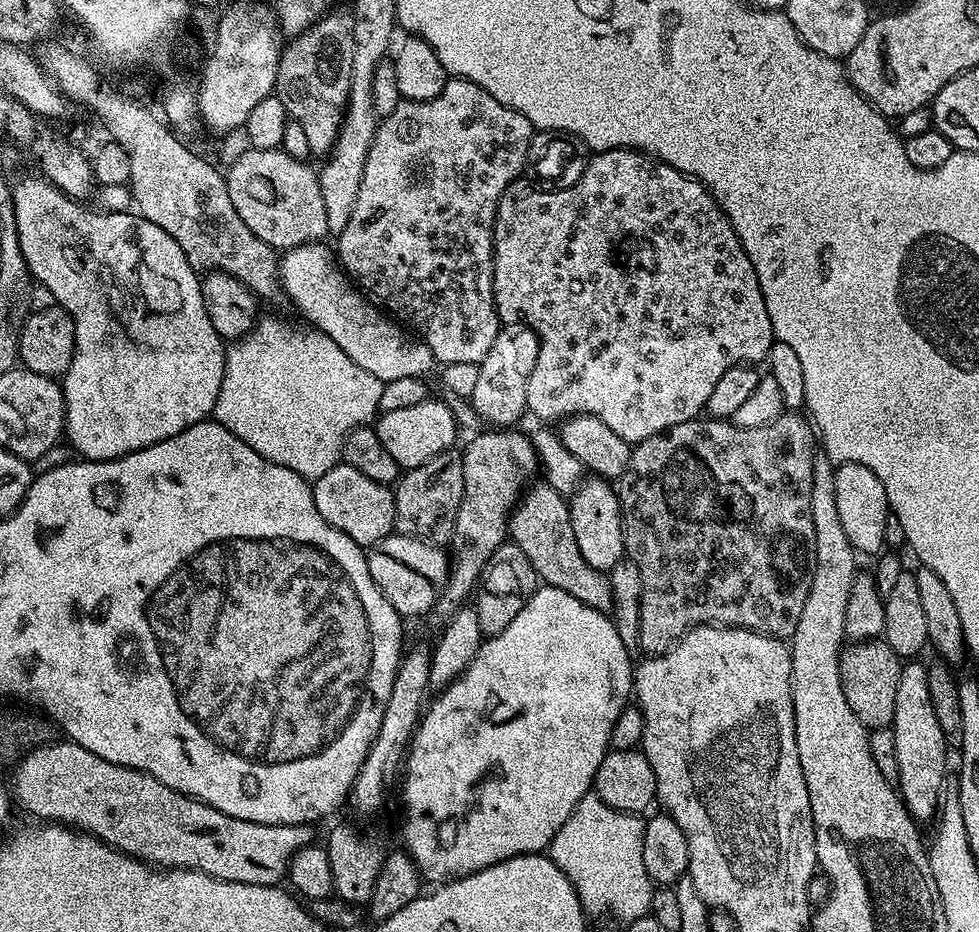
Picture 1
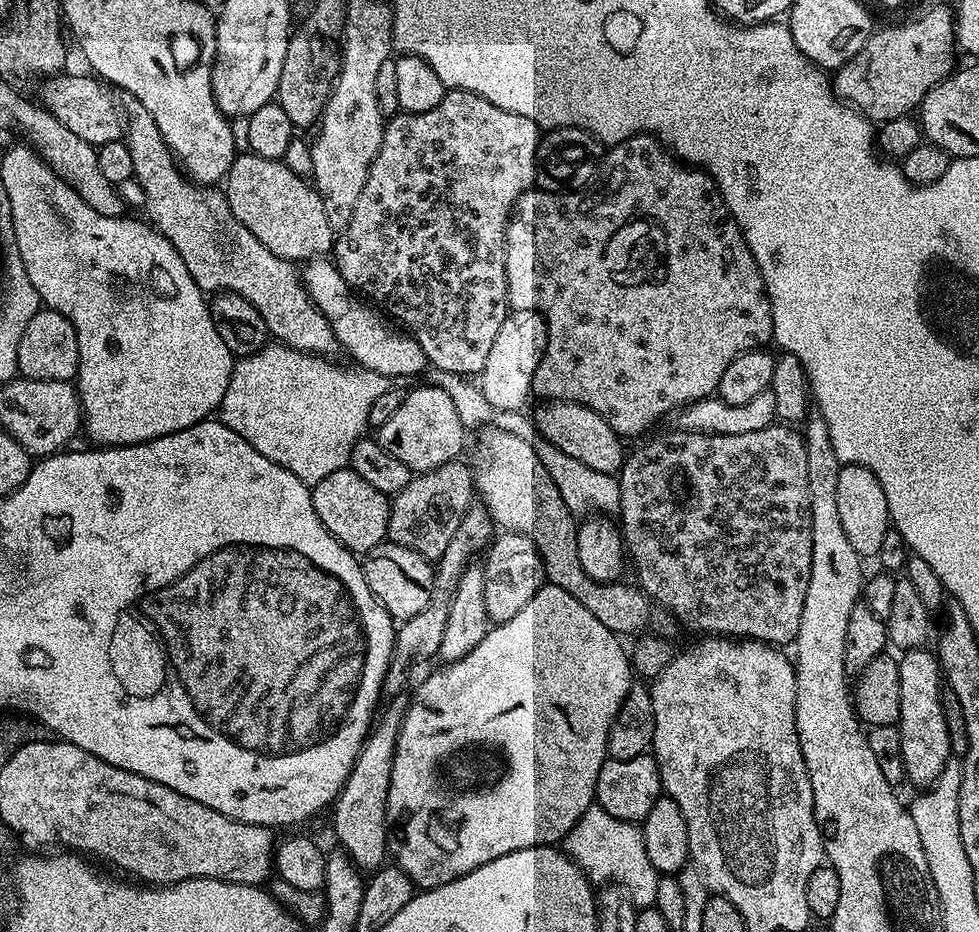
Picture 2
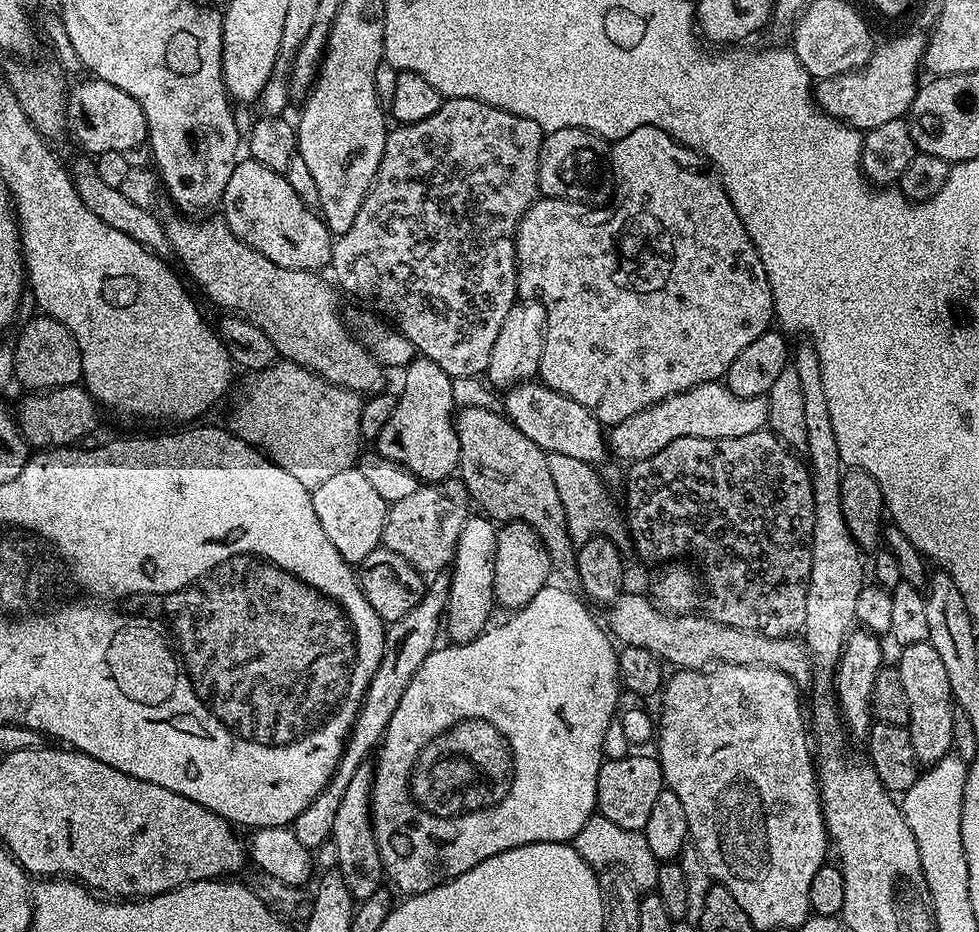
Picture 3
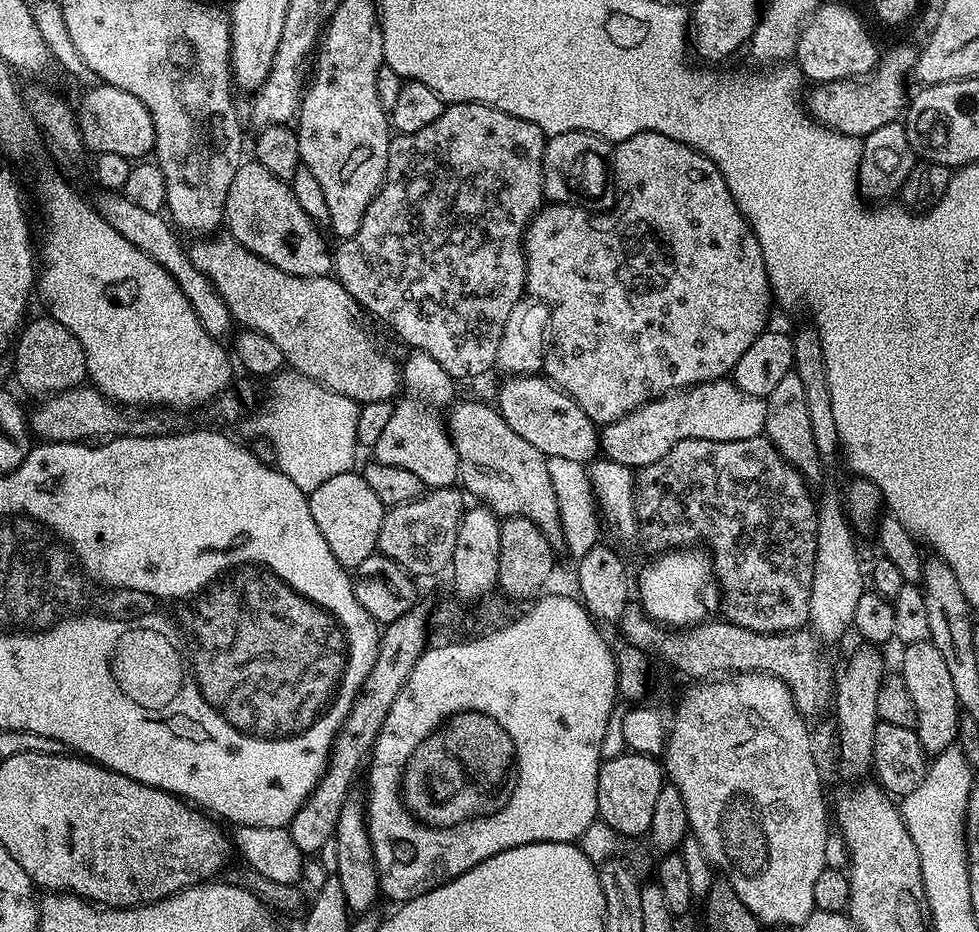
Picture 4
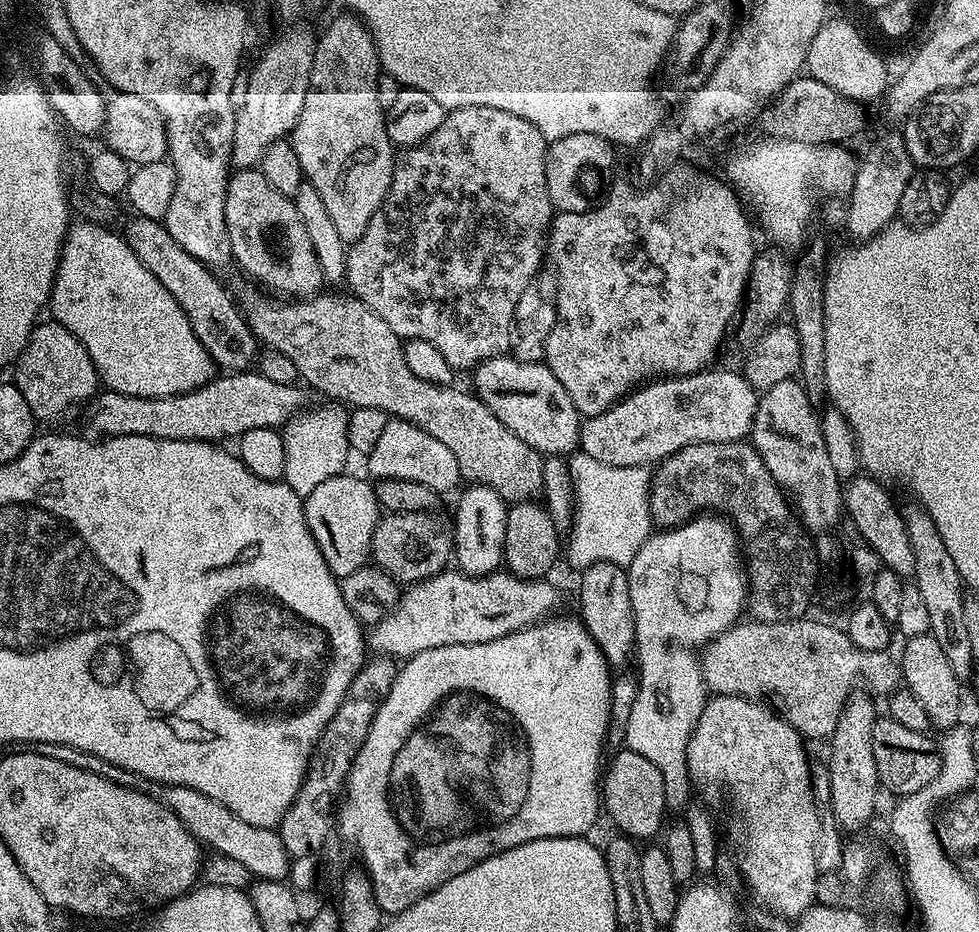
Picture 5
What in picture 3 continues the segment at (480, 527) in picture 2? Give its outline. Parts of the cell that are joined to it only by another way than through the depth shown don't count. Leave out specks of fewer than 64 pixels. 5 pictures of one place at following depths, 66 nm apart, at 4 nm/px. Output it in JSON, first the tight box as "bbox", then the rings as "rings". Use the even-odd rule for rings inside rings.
{"bbox":[290,574,448,850],"rings":[[[444,574],[437,575],[436,580],[427,585],[424,597],[402,618],[391,621],[387,625],[384,634],[384,649],[382,650],[382,662],[378,662],[378,670],[374,670],[374,678],[370,678],[370,686],[366,690],[364,700],[360,703],[360,712],[356,715],[356,721],[348,731],[348,741],[344,743],[344,749],[340,755],[338,766],[330,778],[330,782],[320,791],[318,798],[298,814],[290,827],[292,833],[310,850],[317,850],[329,843],[334,830],[334,818],[338,815],[338,806],[342,806],[342,794],[346,794],[346,785],[350,778],[354,778],[354,770],[362,766],[369,759],[368,751],[375,749],[384,739],[384,731],[394,718],[394,710],[398,710],[398,702],[402,702],[402,694],[406,694],[406,686],[410,686],[410,678],[426,662],[426,658],[437,647],[436,635],[442,632],[442,617],[448,610],[448,581]]]}

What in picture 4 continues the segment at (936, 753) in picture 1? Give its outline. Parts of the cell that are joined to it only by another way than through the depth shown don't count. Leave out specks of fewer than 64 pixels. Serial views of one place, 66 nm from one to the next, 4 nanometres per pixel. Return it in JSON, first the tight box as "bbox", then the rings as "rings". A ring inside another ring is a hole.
{"bbox":[898,639,962,754],"rings":[[[929,639],[903,645],[902,651],[904,651],[904,657],[900,660],[898,672],[906,682],[906,690],[910,690],[912,706],[916,710],[916,726],[914,729],[916,737],[922,742],[925,752],[929,754],[935,754],[953,747],[956,744],[956,735],[960,729],[962,709],[958,698],[954,694],[954,685],[950,679],[946,661],[942,659],[942,654],[938,651],[938,646],[934,646]]]}

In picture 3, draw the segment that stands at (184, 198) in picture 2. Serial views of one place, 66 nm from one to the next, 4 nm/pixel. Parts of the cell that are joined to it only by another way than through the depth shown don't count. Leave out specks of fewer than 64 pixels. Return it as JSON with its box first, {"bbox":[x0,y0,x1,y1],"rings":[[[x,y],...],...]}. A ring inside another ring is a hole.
{"bbox":[164,217,385,394],"rings":[[[177,217],[174,220],[166,220],[164,224],[168,245],[173,253],[177,252],[180,255],[180,260],[189,274],[200,283],[201,288],[214,303],[221,304],[224,310],[239,314],[254,326],[261,328],[266,338],[274,342],[277,353],[283,359],[301,364],[303,368],[318,373],[323,380],[361,394],[375,394],[385,387],[385,369],[360,343],[346,320],[340,317],[340,304],[336,301],[337,289],[320,277],[323,275],[315,271],[294,270],[278,266],[278,262],[270,262],[270,258],[258,254],[258,250],[254,250],[245,240],[232,233],[230,226],[221,217]]]}

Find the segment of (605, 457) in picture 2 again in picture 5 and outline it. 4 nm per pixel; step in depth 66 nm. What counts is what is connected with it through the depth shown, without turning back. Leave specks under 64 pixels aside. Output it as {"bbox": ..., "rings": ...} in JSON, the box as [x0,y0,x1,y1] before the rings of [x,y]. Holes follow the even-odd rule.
{"bbox":[471,354,582,458],"rings":[[[501,354],[476,365],[471,376],[473,384],[471,387],[474,389],[475,395],[479,396],[481,402],[496,415],[498,422],[502,422],[502,426],[506,426],[506,430],[518,434],[518,438],[522,438],[522,442],[526,442],[526,446],[530,446],[535,452],[539,452],[545,457],[564,458],[579,449],[582,423],[580,411],[574,406],[570,394],[566,394],[566,386],[562,386],[562,382],[558,382],[558,378],[554,378],[554,374],[547,364],[522,362],[511,354]]]}

